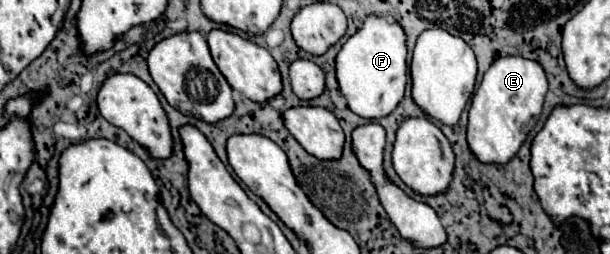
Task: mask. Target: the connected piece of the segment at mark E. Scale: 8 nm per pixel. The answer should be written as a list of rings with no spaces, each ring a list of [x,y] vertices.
[[[520,56],[498,58],[484,74],[468,112],[468,144],[476,158],[486,164],[506,164],[520,150],[538,120],[546,92],[548,78],[540,62]]]

